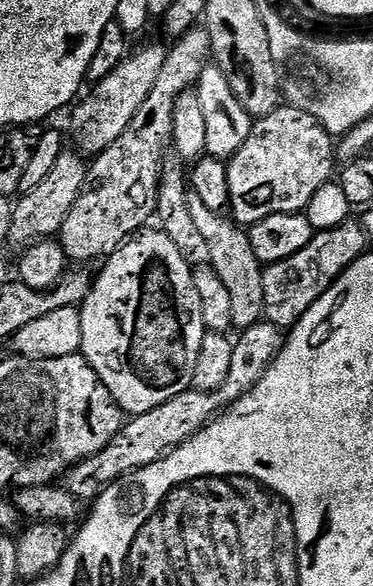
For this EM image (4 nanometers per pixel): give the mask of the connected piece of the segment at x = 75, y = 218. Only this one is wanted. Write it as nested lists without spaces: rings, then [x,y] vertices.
[[[204,28],[187,30],[181,38],[171,43],[166,64],[162,64],[162,72],[158,72],[158,80],[154,80],[154,88],[150,96],[138,108],[138,116],[130,120],[130,128],[110,144],[100,154],[95,155],[94,161],[89,165],[86,184],[83,192],[78,196],[74,208],[70,208],[70,216],[66,216],[66,224],[62,224],[58,241],[64,250],[65,259],[72,264],[88,264],[95,258],[107,259],[118,247],[124,245],[129,238],[135,238],[153,221],[156,212],[156,197],[160,187],[160,174],[164,170],[166,147],[172,141],[174,128],[174,106],[183,93],[191,91],[196,81],[202,76],[205,66],[209,65],[211,55],[210,36]]]

